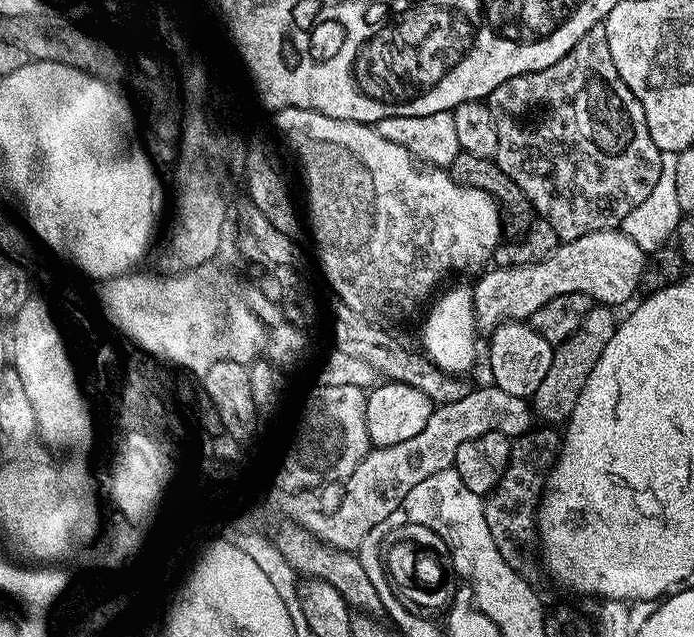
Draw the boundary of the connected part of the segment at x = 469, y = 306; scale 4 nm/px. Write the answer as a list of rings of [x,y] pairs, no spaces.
[[[471,287],[452,288],[440,301],[438,300],[427,309],[428,317],[420,328],[419,347],[441,370],[453,376],[463,377],[466,374],[464,372],[470,371],[475,366],[476,359],[479,356],[481,359],[482,356],[482,340],[480,344],[479,338],[476,337],[476,297]]]

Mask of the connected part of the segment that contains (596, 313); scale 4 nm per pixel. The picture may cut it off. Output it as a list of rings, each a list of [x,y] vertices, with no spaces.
[[[593,306],[590,314],[586,314],[580,329],[553,351],[550,374],[542,378],[542,386],[538,386],[536,395],[530,400],[535,415],[539,419],[541,416],[545,425],[560,426],[570,418],[582,394],[582,388],[586,386],[586,380],[590,378],[594,366],[598,366],[598,358],[602,358],[602,350],[606,350],[610,338],[614,338],[616,333],[618,320],[617,317],[612,317],[612,312],[613,309],[608,306]]]

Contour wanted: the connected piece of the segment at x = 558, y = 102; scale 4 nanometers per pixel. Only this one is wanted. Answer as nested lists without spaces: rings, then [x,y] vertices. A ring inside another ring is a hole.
[[[603,26],[594,27],[588,31],[580,39],[578,46],[574,46],[574,50],[570,50],[570,54],[558,58],[558,62],[554,62],[554,66],[546,66],[546,70],[527,72],[502,82],[502,86],[498,86],[498,90],[494,90],[488,95],[486,103],[493,112],[493,120],[497,124],[498,142],[500,143],[494,157],[497,166],[524,191],[526,198],[532,204],[535,215],[539,219],[550,222],[550,226],[554,226],[554,234],[558,234],[558,238],[562,242],[577,240],[586,234],[619,229],[623,225],[626,214],[630,214],[630,210],[634,210],[634,206],[646,202],[650,190],[654,190],[660,172],[666,166],[665,161],[660,161],[662,159],[660,148],[654,146],[654,138],[650,138],[650,126],[646,122],[642,102],[638,102],[638,98],[634,98],[630,86],[626,86],[626,82],[622,82],[622,74],[618,74],[618,66],[614,66],[614,58],[610,58],[610,42],[606,38],[606,30]]]

